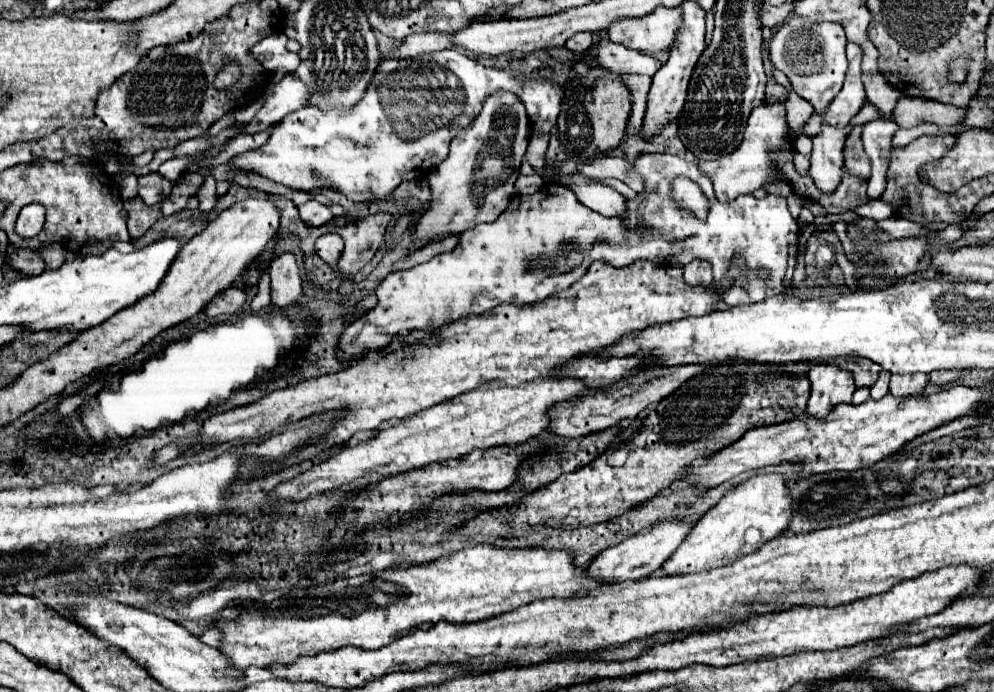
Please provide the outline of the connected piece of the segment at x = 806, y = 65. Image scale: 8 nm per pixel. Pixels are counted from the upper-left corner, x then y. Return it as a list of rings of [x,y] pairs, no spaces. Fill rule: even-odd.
[[[783,24],[771,42],[771,62],[791,80],[795,92],[811,102],[815,112],[819,112],[831,104],[843,86],[843,76],[847,72],[845,44],[847,38],[839,24]]]

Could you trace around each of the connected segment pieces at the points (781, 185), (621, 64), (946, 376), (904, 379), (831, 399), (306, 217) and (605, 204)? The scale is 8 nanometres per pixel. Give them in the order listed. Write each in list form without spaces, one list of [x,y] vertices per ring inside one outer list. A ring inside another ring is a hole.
[[[775,180],[773,184],[767,184],[765,186],[765,190],[767,192],[771,192],[771,194],[779,194],[779,196],[789,196],[789,194],[793,194],[793,190],[791,190],[791,186],[785,182],[785,180]]]
[[[599,40],[591,50],[579,54],[587,56],[593,54],[597,60],[595,64],[615,70],[615,72],[625,72],[625,74],[647,74],[653,76],[661,68],[661,60],[649,54],[639,54],[635,50],[625,48],[623,44],[615,44],[611,40]]]
[[[941,370],[941,372],[931,372],[931,382],[933,384],[951,384],[957,382],[963,376],[961,370]]]
[[[893,374],[891,384],[889,384],[889,392],[895,396],[921,394],[927,382],[929,382],[927,374]]]
[[[811,364],[809,370],[811,380],[811,396],[807,402],[807,414],[815,418],[823,418],[835,404],[851,402],[855,392],[855,384],[851,374],[841,366],[831,364]]]
[[[309,200],[297,208],[301,220],[309,227],[323,226],[323,224],[331,222],[331,218],[333,218],[331,210],[325,204],[315,200]]]
[[[577,174],[563,176],[561,182],[567,184],[587,208],[603,216],[621,216],[625,210],[625,198],[615,188],[603,186],[599,182],[587,180]]]

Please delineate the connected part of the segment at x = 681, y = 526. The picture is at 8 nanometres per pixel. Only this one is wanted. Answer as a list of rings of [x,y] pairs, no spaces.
[[[673,518],[673,522],[657,522],[645,532],[633,534],[631,538],[625,538],[613,548],[603,550],[591,564],[589,574],[595,578],[603,578],[603,582],[623,582],[623,580],[639,580],[643,576],[651,576],[657,568],[663,566],[663,562],[681,546],[681,542],[687,538],[695,522],[691,518]]]

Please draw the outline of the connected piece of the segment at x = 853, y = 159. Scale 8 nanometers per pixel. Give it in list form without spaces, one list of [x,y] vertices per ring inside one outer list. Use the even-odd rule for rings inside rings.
[[[861,124],[855,126],[847,138],[847,144],[845,144],[845,166],[851,174],[857,174],[861,178],[869,178],[869,172],[871,172],[871,166],[869,166],[869,158],[865,156],[863,152],[863,146],[861,146]]]

